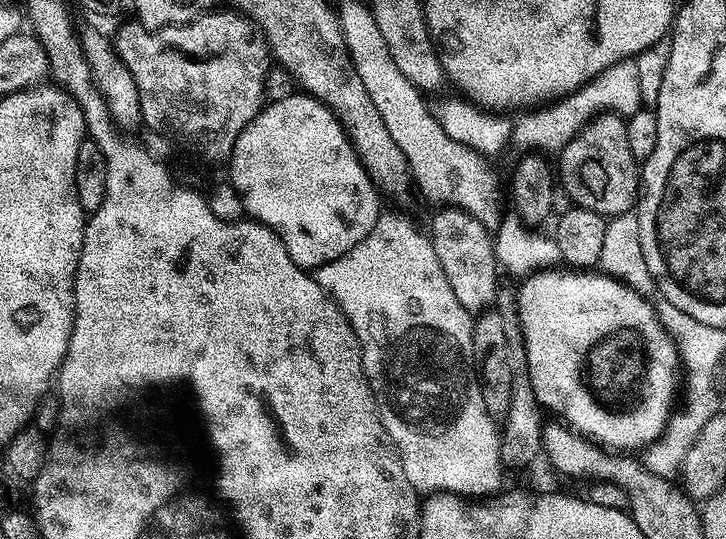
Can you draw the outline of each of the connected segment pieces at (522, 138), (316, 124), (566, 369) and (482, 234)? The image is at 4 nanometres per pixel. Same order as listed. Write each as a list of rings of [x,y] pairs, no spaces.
[[[635,59],[623,60],[602,70],[594,79],[586,81],[567,95],[529,111],[532,112],[529,116],[515,117],[514,140],[515,143],[525,144],[525,149],[556,154],[584,129],[593,116],[602,112],[615,112],[617,116],[627,118],[641,111],[641,108],[642,93],[638,87],[638,66]]]
[[[295,94],[282,99],[282,101],[265,103],[264,107],[260,109],[260,113],[246,126],[246,130],[242,130],[242,134],[238,134],[238,142],[232,151],[231,168],[232,175],[230,175],[230,181],[240,192],[243,211],[251,219],[257,220],[258,223],[265,224],[267,228],[275,230],[282,238],[290,258],[294,258],[296,265],[305,270],[320,268],[334,258],[342,258],[342,254],[346,254],[346,250],[358,246],[358,242],[362,242],[362,238],[366,238],[366,234],[370,234],[374,222],[382,211],[382,205],[380,205],[381,193],[376,185],[373,184],[372,179],[366,174],[366,170],[356,153],[356,148],[352,141],[348,139],[344,128],[340,125],[340,117],[335,116],[321,100],[316,100],[313,96],[307,94]]]
[[[536,270],[524,276],[519,281],[520,293],[516,296],[516,310],[514,310],[518,317],[521,334],[524,336],[525,360],[528,363],[529,378],[533,386],[533,393],[536,395],[537,405],[544,410],[549,408],[554,415],[561,416],[569,424],[567,427],[577,437],[583,438],[609,453],[636,454],[636,451],[639,453],[659,441],[674,411],[672,403],[676,400],[676,387],[680,384],[680,368],[682,369],[680,350],[671,333],[664,328],[664,324],[657,316],[655,307],[629,284],[596,270],[556,271],[560,270]]]
[[[440,206],[435,209],[432,221],[426,225],[426,231],[434,246],[434,254],[438,254],[438,262],[442,266],[442,274],[446,274],[446,282],[450,282],[450,290],[454,290],[458,302],[473,314],[478,314],[496,300],[496,246],[493,233],[478,218],[466,214],[466,210],[451,206]]]

